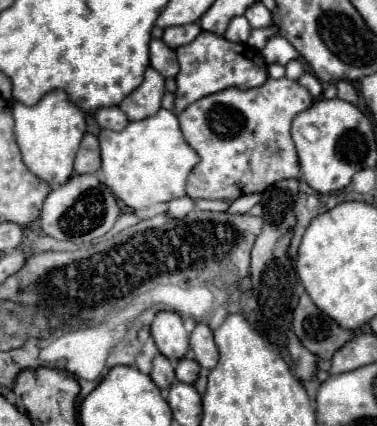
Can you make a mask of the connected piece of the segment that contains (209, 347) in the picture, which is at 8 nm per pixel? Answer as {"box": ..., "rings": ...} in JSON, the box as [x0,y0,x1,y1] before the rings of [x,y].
{"box":[190,323,218,369],"rings":[[[198,323],[196,329],[190,335],[190,349],[194,353],[194,359],[204,369],[212,369],[218,363],[218,351],[216,343],[212,339],[212,331],[206,323]]]}

